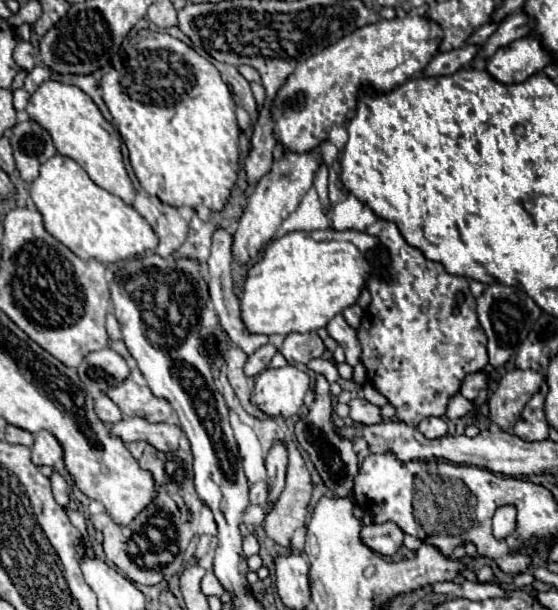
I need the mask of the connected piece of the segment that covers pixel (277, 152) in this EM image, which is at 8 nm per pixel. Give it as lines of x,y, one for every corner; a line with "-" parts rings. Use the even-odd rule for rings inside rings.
280,143
274,149
274,163
272,169
256,183
256,191
250,195
248,207
244,209
244,215
238,221
238,229
232,239
232,255
240,265
252,263
252,259
258,255
258,251
272,241
274,233
282,225
284,219
300,205
306,191
312,187
314,173
318,169
320,155
314,153
292,153
286,151

